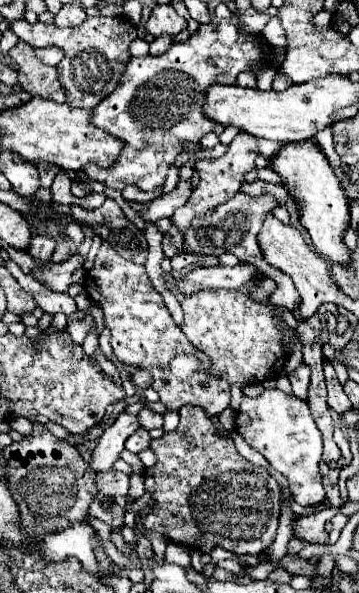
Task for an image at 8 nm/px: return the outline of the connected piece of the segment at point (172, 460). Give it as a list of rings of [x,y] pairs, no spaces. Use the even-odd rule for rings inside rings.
[[[185,405],[179,409],[179,427],[161,439],[151,441],[151,449],[157,453],[157,463],[149,467],[145,475],[145,489],[153,493],[153,513],[141,517],[141,525],[149,531],[157,531],[167,539],[211,553],[215,547],[223,547],[235,555],[259,555],[265,551],[277,533],[281,513],[281,489],[267,469],[243,459],[231,437],[225,437],[213,423],[213,419],[197,405]]]

